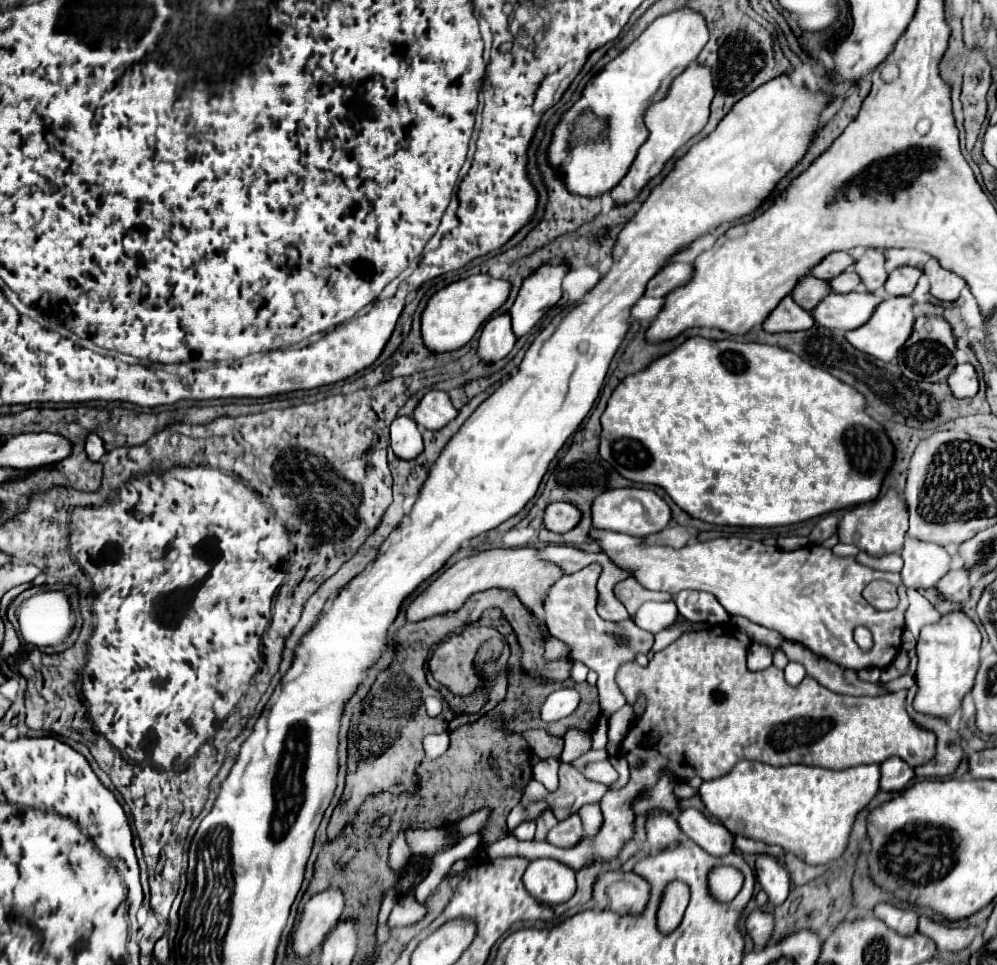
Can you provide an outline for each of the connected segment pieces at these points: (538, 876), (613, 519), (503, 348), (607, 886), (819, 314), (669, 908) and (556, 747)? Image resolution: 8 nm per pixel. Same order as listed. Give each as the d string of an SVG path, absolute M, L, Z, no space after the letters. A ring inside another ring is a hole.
M537 858L525 870L523 884L539 902L557 906L575 894L575 870L553 858Z
M643 488L607 490L593 502L593 526L601 530L611 530L611 532L643 538L649 534L657 534L659 530L665 530L669 522L671 522L671 510L667 502L651 490L643 490Z
M509 314L497 316L485 324L479 336L479 346L477 346L475 356L483 364L499 362L513 350L513 346L515 346L515 334L511 330Z
M603 872L593 886L593 900L617 914L641 914L651 896L649 888L649 882L635 872Z
M831 292L831 294L827 294L827 298L823 298L823 302L819 302L819 306L815 306L811 316L815 318L817 326L837 328L843 332L855 330L869 320L869 316L873 314L873 310L877 308L879 302L881 302L881 298L877 298L869 292L865 292L865 294Z
M673 882L663 892L663 902L657 914L657 924L663 934L675 930L683 918L683 912L689 902L689 888L683 882Z
M527 730L525 732L525 740L529 742L529 746L533 748L533 752L539 758L559 758L561 750L563 750L563 738L551 736L545 730Z

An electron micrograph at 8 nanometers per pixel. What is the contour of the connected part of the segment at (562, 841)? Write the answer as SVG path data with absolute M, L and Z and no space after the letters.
M573 814L571 818L559 822L553 830L547 832L547 842L553 846L561 846L561 848L571 848L575 846L583 836L583 826L577 814Z

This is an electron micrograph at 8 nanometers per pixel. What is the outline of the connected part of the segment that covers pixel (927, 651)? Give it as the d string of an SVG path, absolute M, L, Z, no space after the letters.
M951 612L943 616L937 624L925 626L917 642L917 694L913 708L921 714L949 720L959 708L963 698L971 692L975 684L975 674L979 670L979 646L981 634L977 626L965 616L965 612Z

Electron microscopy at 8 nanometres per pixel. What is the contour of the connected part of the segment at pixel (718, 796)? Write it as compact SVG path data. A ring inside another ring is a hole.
M743 760L729 774L703 782L699 796L707 812L731 834L781 846L815 866L843 854L857 812L871 802L877 790L879 764L825 770L805 764L771 768L763 762Z

